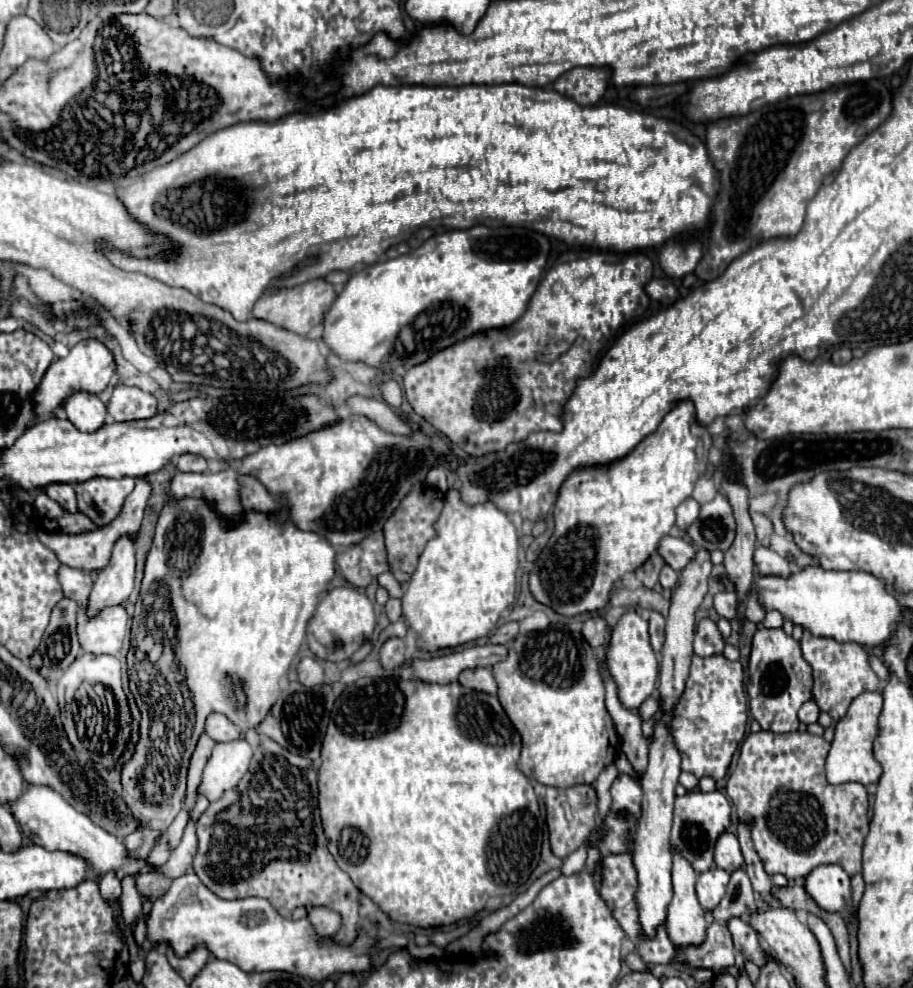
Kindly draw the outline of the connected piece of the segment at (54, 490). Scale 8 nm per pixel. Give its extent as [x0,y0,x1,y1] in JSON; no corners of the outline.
[44,483,76,511]

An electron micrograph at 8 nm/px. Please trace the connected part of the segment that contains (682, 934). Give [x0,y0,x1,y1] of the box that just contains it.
[664,851,708,945]

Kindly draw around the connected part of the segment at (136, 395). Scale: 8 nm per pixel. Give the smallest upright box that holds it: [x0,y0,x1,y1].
[106,385,156,421]

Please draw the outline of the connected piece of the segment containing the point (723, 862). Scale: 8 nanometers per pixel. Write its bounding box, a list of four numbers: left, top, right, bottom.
[714,831,744,873]

